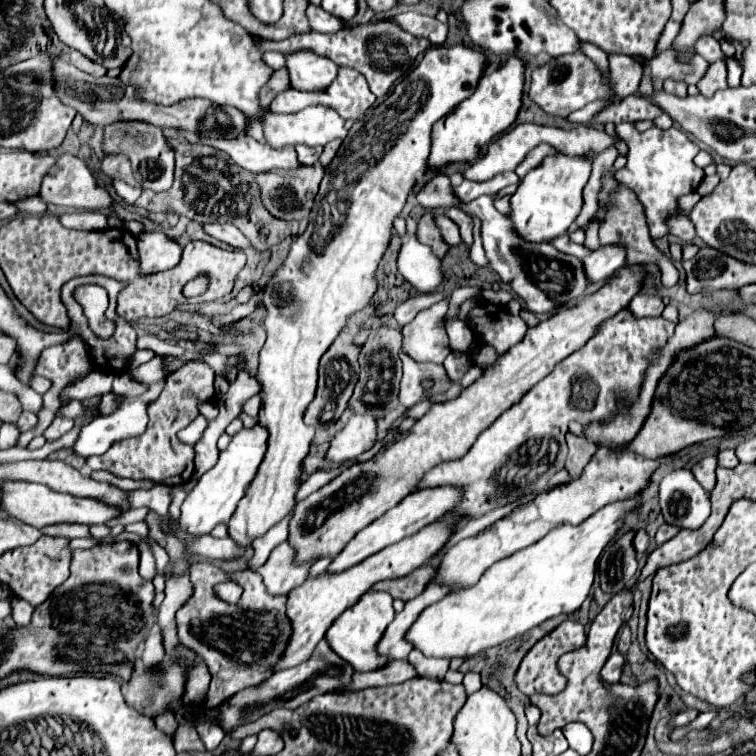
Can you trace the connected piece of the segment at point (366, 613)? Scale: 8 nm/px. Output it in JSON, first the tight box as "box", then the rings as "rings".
{"box":[325,592,395,672],"rings":[[[367,592],[361,596],[361,600],[357,604],[347,608],[327,630],[325,638],[331,644],[331,648],[343,660],[347,660],[357,672],[371,672],[371,670],[385,668],[389,664],[389,658],[383,658],[383,654],[377,652],[377,644],[379,644],[385,628],[391,624],[393,616],[395,616],[395,610],[391,604],[393,604],[393,598],[387,596],[385,592]]]}

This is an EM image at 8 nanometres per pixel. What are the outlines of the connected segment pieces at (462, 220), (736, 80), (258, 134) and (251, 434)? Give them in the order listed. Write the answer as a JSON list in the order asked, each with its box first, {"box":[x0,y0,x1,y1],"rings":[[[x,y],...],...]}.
[{"box":[447,206,473,250],"rings":[[[451,206],[451,208],[447,208],[447,216],[459,226],[459,232],[461,232],[461,240],[463,240],[463,244],[467,246],[467,250],[471,248],[471,244],[473,244],[473,220],[472,218],[463,212],[461,208],[457,208],[457,206]]]},{"box":[726,57,742,87],"rings":[[[729,57],[726,61],[727,82],[729,87],[741,85],[742,66],[735,57]]]},{"box":[247,118,265,142],"rings":[[[247,118],[247,136],[253,136],[257,142],[265,142],[265,136],[263,136],[263,122],[261,120],[253,120],[253,118]]]},{"box":[179,424,269,534],"rings":[[[255,424],[253,428],[243,428],[231,438],[229,446],[219,452],[219,462],[199,478],[197,486],[183,502],[179,526],[187,528],[187,532],[191,534],[209,534],[219,522],[227,522],[231,518],[231,514],[235,512],[235,504],[239,504],[239,500],[245,496],[245,490],[249,488],[259,464],[263,462],[267,436],[269,432],[263,426]]]}]

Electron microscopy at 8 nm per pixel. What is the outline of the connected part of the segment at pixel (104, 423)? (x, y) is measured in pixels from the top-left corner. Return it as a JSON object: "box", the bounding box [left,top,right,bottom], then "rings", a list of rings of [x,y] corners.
{"box":[73,400,147,458],"rings":[[[129,400],[121,402],[111,414],[97,416],[81,430],[73,450],[89,458],[91,454],[107,452],[119,440],[141,436],[147,428],[147,406],[143,400]]]}

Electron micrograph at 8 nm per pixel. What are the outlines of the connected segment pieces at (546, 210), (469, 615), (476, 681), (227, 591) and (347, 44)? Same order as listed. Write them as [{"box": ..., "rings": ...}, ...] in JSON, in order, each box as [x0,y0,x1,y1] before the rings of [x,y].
[{"box":[511,152,591,242],"rings":[[[563,152],[547,156],[537,168],[527,172],[517,192],[511,196],[511,222],[515,232],[529,242],[547,242],[567,232],[581,212],[581,192],[591,174],[589,158],[569,158]]]},{"box":[407,496,641,660],"rings":[[[641,496],[623,500],[623,502],[615,502],[615,504],[607,504],[605,508],[601,508],[599,512],[589,516],[579,526],[557,526],[547,536],[543,536],[539,542],[535,542],[533,546],[517,552],[515,556],[499,560],[481,576],[481,580],[475,586],[451,592],[451,596],[445,596],[443,600],[425,608],[419,614],[419,618],[415,620],[415,624],[411,626],[411,630],[407,632],[407,640],[415,648],[419,648],[425,656],[447,658],[447,660],[451,660],[453,656],[465,658],[465,656],[481,654],[487,648],[497,646],[505,640],[511,640],[553,616],[573,614],[575,610],[579,610],[579,606],[583,604],[583,600],[587,598],[587,594],[591,590],[593,576],[595,576],[595,562],[597,562],[601,550],[621,530],[625,516],[639,506],[639,498]]]},{"box":[463,672,481,696],"rings":[[[467,672],[465,678],[463,678],[463,686],[465,686],[467,696],[473,694],[473,692],[477,692],[481,688],[481,676],[477,672]]]},{"box":[215,582,243,602],"rings":[[[223,582],[223,584],[219,584],[219,588],[215,592],[225,602],[237,602],[243,590],[237,584],[233,584],[233,582]]]},{"box":[255,20,431,98],"rings":[[[381,20],[381,22],[367,22],[367,24],[355,24],[355,26],[345,26],[335,34],[321,34],[321,32],[301,32],[301,34],[293,34],[281,42],[269,42],[269,40],[261,40],[259,36],[255,36],[255,46],[259,50],[277,50],[277,52],[295,52],[299,48],[307,48],[317,52],[319,56],[325,56],[329,60],[333,60],[335,64],[347,64],[349,68],[359,70],[367,82],[371,92],[381,98],[389,92],[389,88],[407,72],[407,64],[415,62],[415,56],[419,52],[425,52],[431,44],[425,38],[415,38],[409,32],[405,32],[403,28],[399,28],[399,24],[395,24],[393,20]]]}]

